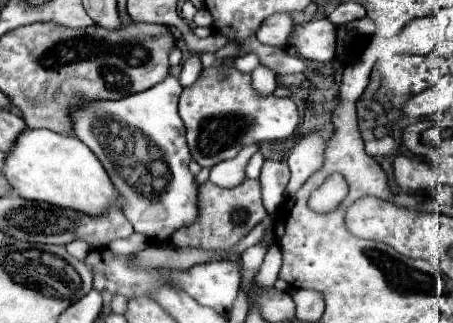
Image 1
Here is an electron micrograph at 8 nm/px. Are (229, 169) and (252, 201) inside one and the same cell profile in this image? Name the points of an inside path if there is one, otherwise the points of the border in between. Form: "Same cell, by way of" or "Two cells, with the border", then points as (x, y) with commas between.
Two cells, with the border (209, 181), (216, 184), (216, 186), (221, 186), (222, 188), (230, 189), (236, 187), (237, 185), (243, 184), (244, 180), (247, 179)

